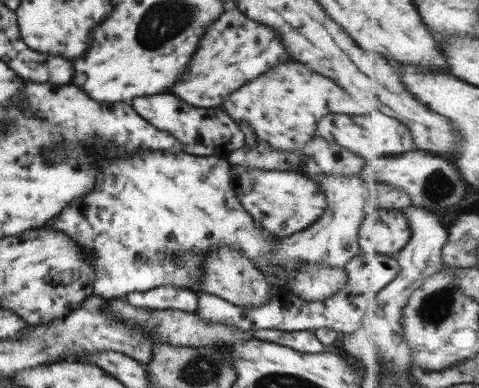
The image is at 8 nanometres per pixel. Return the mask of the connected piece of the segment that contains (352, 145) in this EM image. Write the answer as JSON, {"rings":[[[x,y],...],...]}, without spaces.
{"rings":[[[365,113],[365,115],[333,115],[321,117],[315,125],[317,137],[329,137],[337,145],[357,154],[358,157],[369,159],[369,157],[393,157],[405,154],[407,151],[416,151],[413,142],[413,133],[398,119],[393,119],[385,113]]]}

